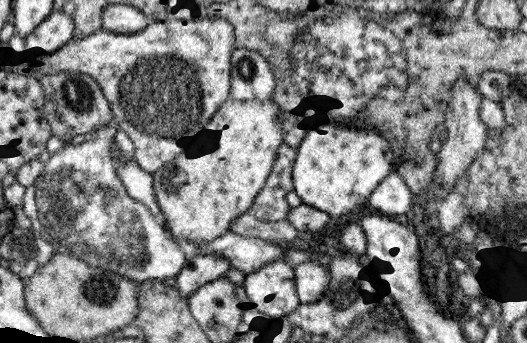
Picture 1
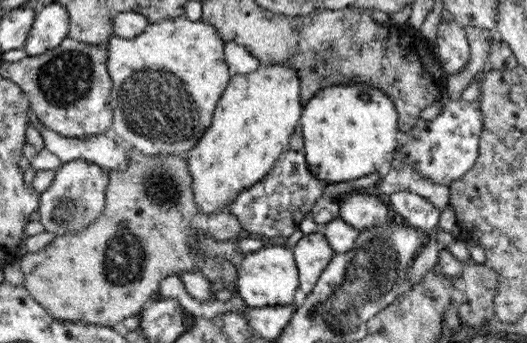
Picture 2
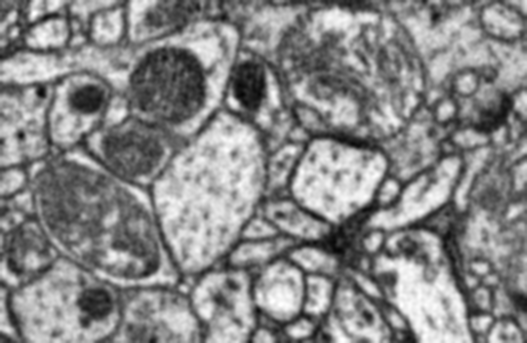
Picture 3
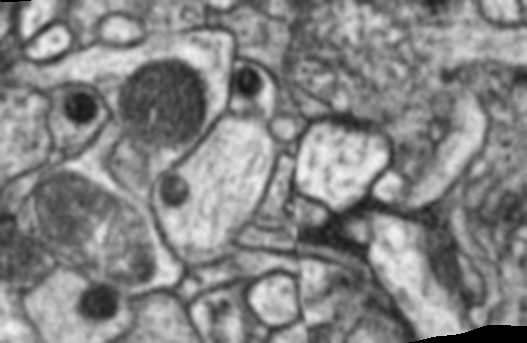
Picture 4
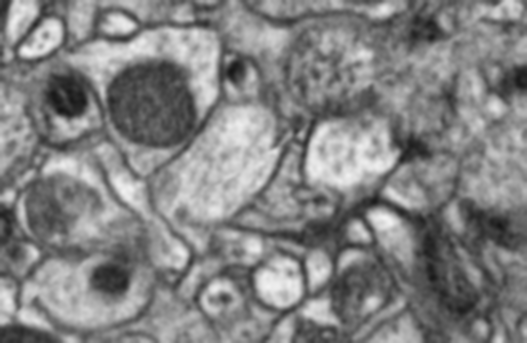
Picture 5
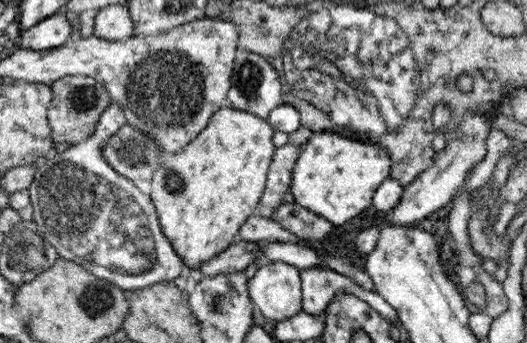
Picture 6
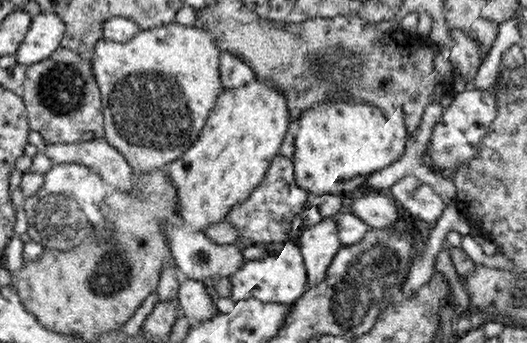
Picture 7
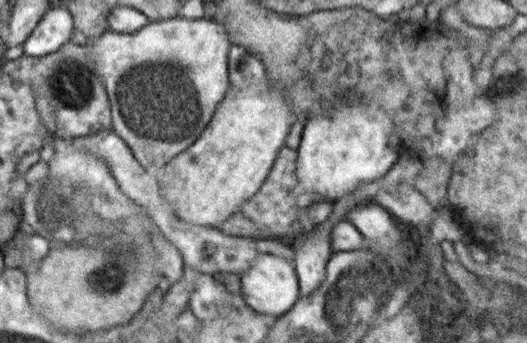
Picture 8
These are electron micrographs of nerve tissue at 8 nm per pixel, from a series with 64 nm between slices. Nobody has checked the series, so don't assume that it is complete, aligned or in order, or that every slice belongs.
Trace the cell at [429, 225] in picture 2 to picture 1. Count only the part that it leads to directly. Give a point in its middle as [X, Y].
[392, 197]

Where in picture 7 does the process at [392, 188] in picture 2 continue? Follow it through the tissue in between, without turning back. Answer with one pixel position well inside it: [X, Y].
[319, 243]

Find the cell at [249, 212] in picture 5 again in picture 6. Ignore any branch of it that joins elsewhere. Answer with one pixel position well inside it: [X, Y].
[257, 229]

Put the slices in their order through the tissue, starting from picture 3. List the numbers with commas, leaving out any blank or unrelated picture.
3, 6, 4, 1, 5, 8, 7, 2

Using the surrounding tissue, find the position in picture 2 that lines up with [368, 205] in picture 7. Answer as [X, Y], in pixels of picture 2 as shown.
[361, 213]

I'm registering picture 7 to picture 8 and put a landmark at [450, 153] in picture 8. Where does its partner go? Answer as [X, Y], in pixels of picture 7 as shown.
[457, 145]

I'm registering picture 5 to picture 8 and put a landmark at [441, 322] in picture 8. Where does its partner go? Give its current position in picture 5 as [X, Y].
[449, 317]

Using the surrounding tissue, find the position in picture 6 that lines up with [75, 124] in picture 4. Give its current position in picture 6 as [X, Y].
[75, 115]

